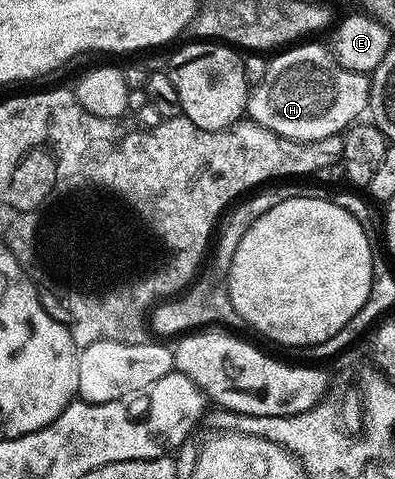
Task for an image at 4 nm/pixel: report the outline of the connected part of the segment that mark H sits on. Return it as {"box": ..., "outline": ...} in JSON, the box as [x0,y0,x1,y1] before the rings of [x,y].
{"box":[247,41,369,143],"outline":[[[301,41],[279,52],[280,59],[272,59],[260,84],[251,88],[248,96],[247,118],[251,122],[262,125],[274,133],[299,143],[313,143],[326,137],[334,137],[348,130],[353,123],[361,118],[360,114],[368,111],[369,76],[354,73],[350,69],[342,69],[335,65],[329,67],[315,67],[311,63],[312,54],[316,47],[312,41]]]}

